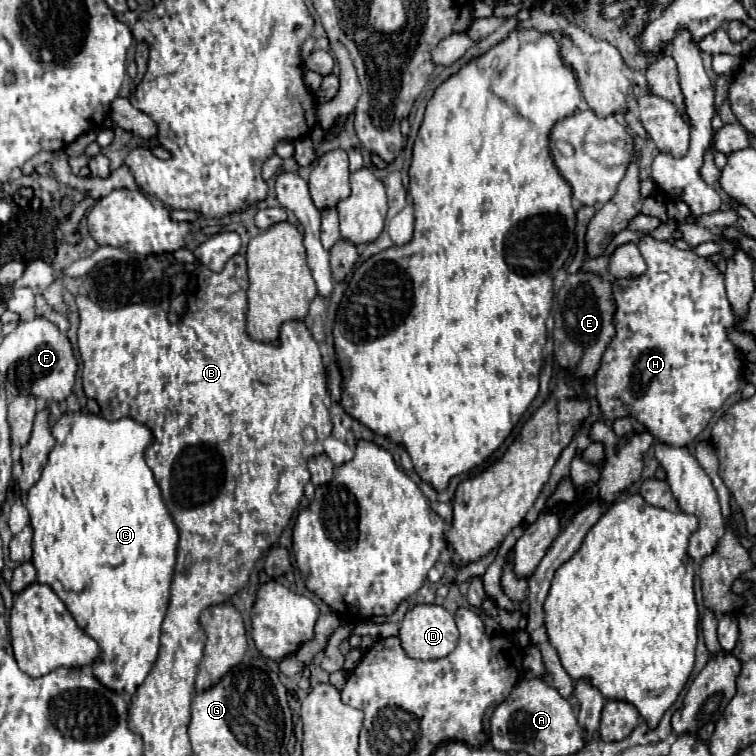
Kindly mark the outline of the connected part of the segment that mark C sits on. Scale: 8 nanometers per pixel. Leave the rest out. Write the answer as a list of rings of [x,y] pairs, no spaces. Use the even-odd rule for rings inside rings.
[[[66,412],[62,414],[60,420],[54,422],[52,426],[52,436],[56,438],[56,444],[48,456],[48,464],[42,470],[40,480],[28,490],[24,506],[30,512],[30,526],[34,532],[32,538],[32,550],[34,550],[34,558],[32,564],[36,566],[38,572],[38,582],[40,584],[48,584],[58,598],[68,606],[68,610],[72,612],[72,616],[76,618],[78,626],[84,628],[84,632],[88,636],[92,636],[100,648],[102,654],[100,658],[94,662],[92,670],[94,676],[112,690],[126,690],[126,692],[136,692],[136,688],[144,682],[144,678],[148,676],[148,672],[152,670],[152,666],[156,664],[158,658],[158,650],[160,650],[160,626],[162,620],[166,616],[168,610],[168,602],[170,602],[170,584],[172,584],[172,576],[174,576],[174,566],[176,566],[176,550],[178,550],[178,530],[176,524],[162,500],[162,492],[154,480],[152,470],[148,468],[146,460],[144,460],[144,450],[154,442],[152,430],[140,422],[136,422],[134,418],[120,418],[120,420],[106,420],[100,414],[90,414],[90,412]]]

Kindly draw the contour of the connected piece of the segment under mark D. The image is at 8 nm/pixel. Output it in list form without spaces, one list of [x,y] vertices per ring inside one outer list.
[[[416,604],[412,610],[406,612],[400,624],[400,640],[410,658],[416,660],[436,660],[448,656],[458,644],[458,628],[454,622],[452,612],[438,604]]]

